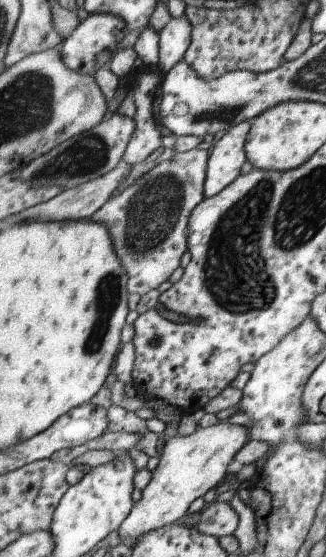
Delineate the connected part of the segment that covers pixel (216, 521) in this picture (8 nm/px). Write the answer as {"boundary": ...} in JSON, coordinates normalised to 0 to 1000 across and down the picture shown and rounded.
{"boundary":[[[660,899],[620,914],[620,925],[601,939],[601,950],[632,961],[687,964],[715,961],[730,946],[733,925],[712,912],[702,899]]]}

